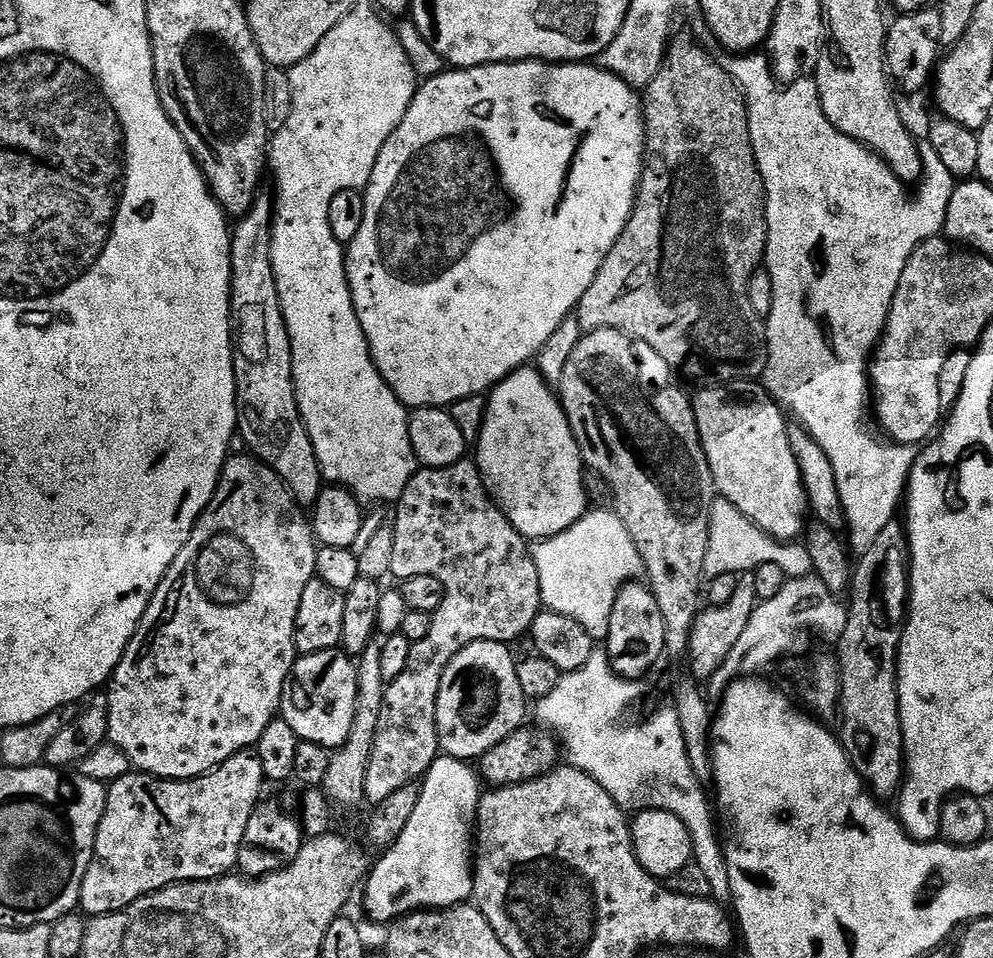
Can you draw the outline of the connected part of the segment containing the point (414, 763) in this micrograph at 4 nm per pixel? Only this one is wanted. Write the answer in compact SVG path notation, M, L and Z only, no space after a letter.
M463 458L445 468L421 467L410 478L394 508L396 524L392 528L394 562L391 575L403 582L414 578L414 574L431 574L442 582L442 586L446 586L446 598L442 598L442 606L432 613L430 634L426 634L422 642L412 645L406 670L402 670L398 678L387 681L382 714L378 718L378 734L374 738L374 750L366 770L364 799L372 806L386 802L386 798L402 790L402 786L415 784L427 776L432 763L441 755L436 707L442 674L452 659L466 650L466 646L479 640L511 645L512 640L519 636L527 637L532 631L534 618L542 610L538 566L532 557L529 541L514 530L499 503L489 497L475 459Z

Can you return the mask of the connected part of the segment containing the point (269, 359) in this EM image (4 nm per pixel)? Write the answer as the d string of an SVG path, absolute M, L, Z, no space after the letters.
M257 195L248 213L239 217L232 228L232 357L236 375L236 427L239 439L244 439L244 444L248 447L245 449L280 475L282 482L288 486L300 505L312 506L326 487L326 481L296 401L296 387L292 381L290 334L282 314L272 265L274 200L271 195L264 195Z

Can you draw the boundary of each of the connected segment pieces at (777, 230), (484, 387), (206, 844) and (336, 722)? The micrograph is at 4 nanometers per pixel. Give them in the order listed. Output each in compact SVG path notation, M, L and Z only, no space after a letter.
M753 50L747 54L732 54L727 58L729 60L725 59L723 66L736 81L740 91L744 93L756 165L762 174L764 183L764 209L768 223L768 245L764 251L764 259L770 274L770 282L774 282L774 306L766 317L768 364L764 368L762 383L768 389L768 393L772 395L772 399L784 409L785 413L790 414L791 419L798 422L799 427L810 433L814 442L818 442L818 446L822 446L822 450L826 450L826 458L830 458L830 466L834 466L834 478L838 478L838 494L842 494L847 543L853 553L862 554L866 550L870 550L870 546L874 546L874 541L877 540L881 530L885 526L890 526L892 520L897 519L896 511L899 508L901 511L902 501L906 496L908 476L912 472L918 455L917 449L913 445L897 444L881 435L875 427L872 429L868 425L868 416L870 420L870 361L883 337L891 303L894 302L895 291L898 290L902 272L906 270L906 264L919 244L924 240L939 237L943 233L946 210L950 210L950 198L954 194L958 180L946 170L945 163L942 162L931 145L927 142L921 143L920 157L924 163L924 170L918 181L920 189L916 192L916 200L911 200L907 190L904 189L907 188L905 181L899 180L892 173L892 167L884 159L877 156L871 148L866 148L857 140L852 140L846 134L842 134L828 121L820 105L820 95L815 79L805 78L796 80L793 84L781 84L772 75L772 66L767 55L760 50Z
M513 60L510 64L483 64L477 68L457 68L445 70L438 76L425 79L416 89L416 96L412 100L410 110L406 110L406 118L390 134L386 146L382 146L382 154L378 154L378 162L374 166L374 174L370 178L367 189L364 192L364 205L366 206L366 218L362 218L362 230L354 239L346 245L344 269L348 275L350 294L354 302L354 310L358 314L358 322L366 334L366 342L370 346L372 361L382 374L382 378L394 390L394 394L404 403L405 408L415 410L420 408L447 409L454 402L458 402L467 396L479 396L496 387L512 372L525 367L533 358L536 358L546 340L550 338L554 330L561 326L563 320L575 313L580 304L582 294L590 290L590 282L598 274L606 254L618 242L622 230L632 213L632 207L636 205L636 191L640 185L640 175L644 172L644 110L642 96L631 84L618 78L605 68L592 62L545 62L543 60Z
M252 750L234 754L226 762L219 764L213 772L208 772L206 775L199 776L193 780L164 780L160 776L149 776L147 772L133 770L127 776L111 781L107 785L106 810L102 814L102 822L98 826L92 861L86 870L86 878L82 878L80 908L89 917L105 916L111 912L120 912L123 908L129 908L138 898L148 896L152 892L157 892L163 888L168 888L172 884L187 884L189 880L219 880L221 876L229 875L237 867L238 850L242 846L242 838L246 834L246 826L250 823L250 814L254 814L256 805L260 803L262 799L260 791L264 787L266 787L266 781L262 770L262 762L257 758L255 751Z
M341 649L315 652L314 655L300 656L283 688L281 719L289 722L301 740L316 742L330 750L340 748L353 729L357 708L357 670L355 661Z

